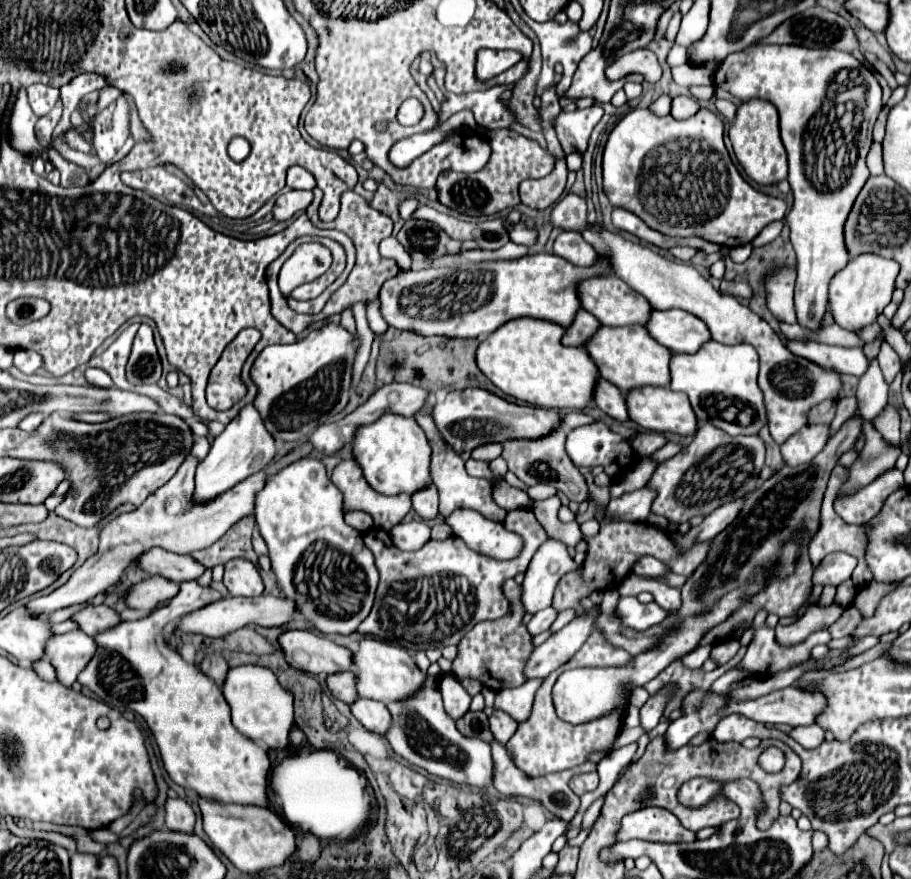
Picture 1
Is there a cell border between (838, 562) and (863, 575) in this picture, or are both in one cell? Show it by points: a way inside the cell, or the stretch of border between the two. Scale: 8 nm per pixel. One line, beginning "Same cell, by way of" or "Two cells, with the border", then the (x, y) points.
Two cells, with the border (813, 571), (818, 569), (818, 566), (828, 554), (842, 551), (857, 558), (857, 566), (852, 578)

